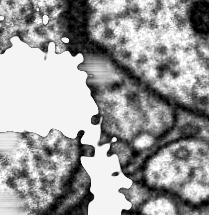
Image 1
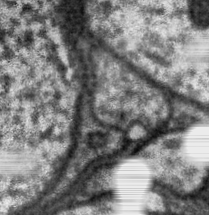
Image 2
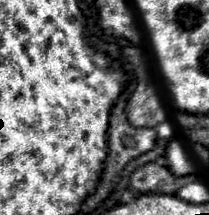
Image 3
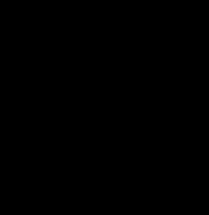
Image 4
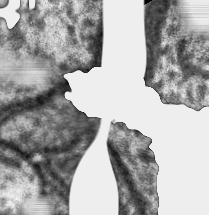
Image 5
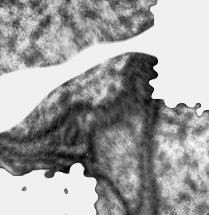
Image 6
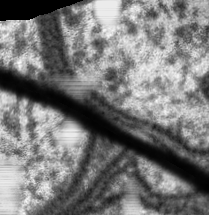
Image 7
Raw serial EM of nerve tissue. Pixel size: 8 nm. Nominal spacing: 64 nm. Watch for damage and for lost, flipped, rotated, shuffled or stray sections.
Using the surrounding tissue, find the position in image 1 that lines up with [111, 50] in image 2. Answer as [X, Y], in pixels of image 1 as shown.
[115, 61]

